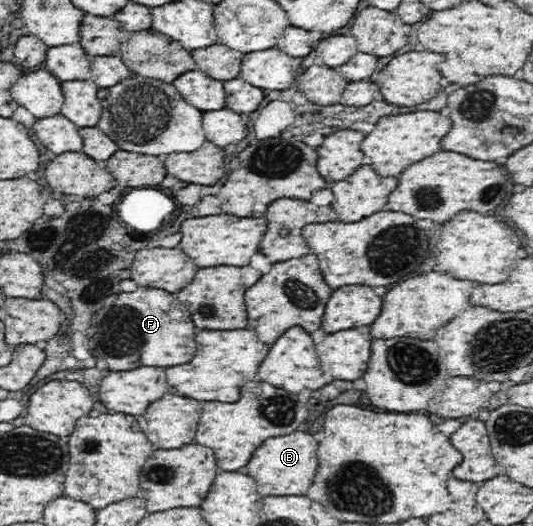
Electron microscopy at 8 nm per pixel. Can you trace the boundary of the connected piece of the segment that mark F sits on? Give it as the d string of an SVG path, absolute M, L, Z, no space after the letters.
M152 287L139 288L133 292L123 292L105 319L101 321L100 332L94 342L93 351L97 357L108 363L111 372L129 371L141 367L173 367L191 361L195 355L195 325L187 307L179 301L177 293L169 293L162 289Z

